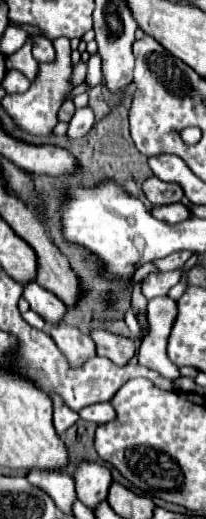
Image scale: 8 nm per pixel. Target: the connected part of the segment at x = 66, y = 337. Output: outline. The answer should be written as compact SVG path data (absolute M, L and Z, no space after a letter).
M67 324L51 326L49 334L71 366L81 366L85 360L89 360L97 354L91 336L83 334L81 330L73 328L73 326L67 326Z

